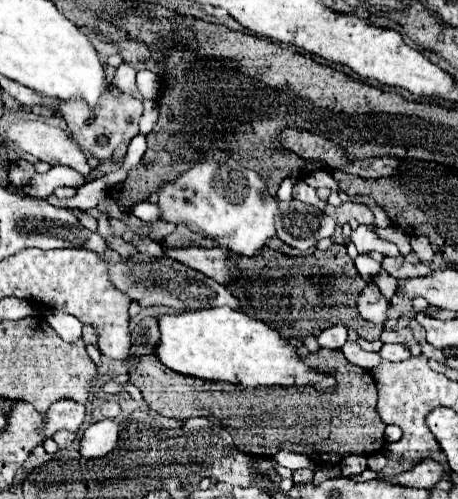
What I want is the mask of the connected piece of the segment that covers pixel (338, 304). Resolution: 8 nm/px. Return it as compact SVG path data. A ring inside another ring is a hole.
M332 245L328 251L316 249L308 257L288 257L280 251L264 247L252 257L230 253L230 261L238 267L238 273L226 287L240 301L240 311L264 321L272 329L278 329L278 333L282 331L286 339L296 339L310 333L320 335L324 329L334 325L346 325L368 341L380 339L382 327L364 321L356 313L356 299L364 287L364 279L358 275L346 247ZM324 273L334 279L330 287L318 289L308 281L308 275Z

